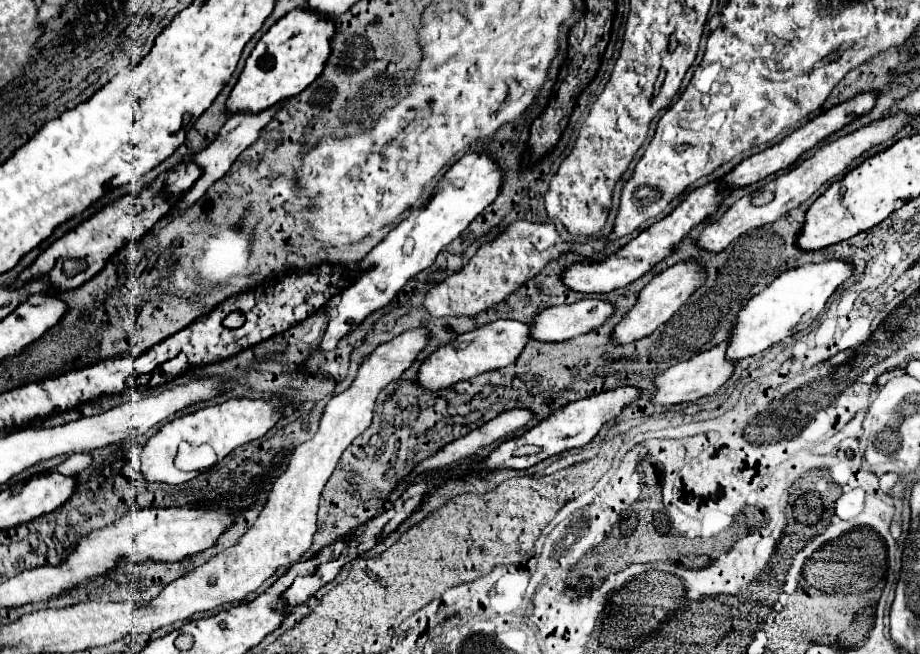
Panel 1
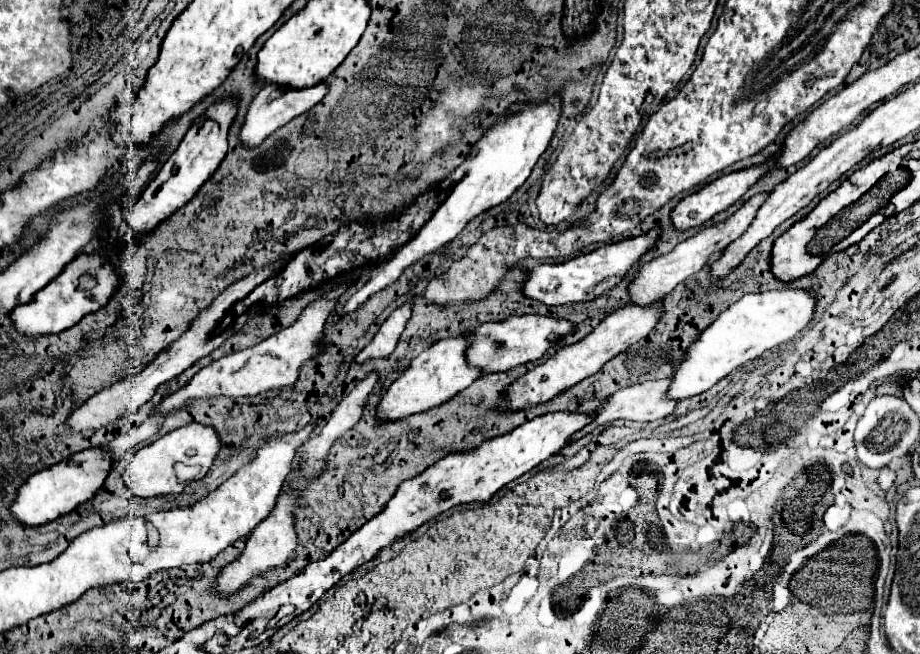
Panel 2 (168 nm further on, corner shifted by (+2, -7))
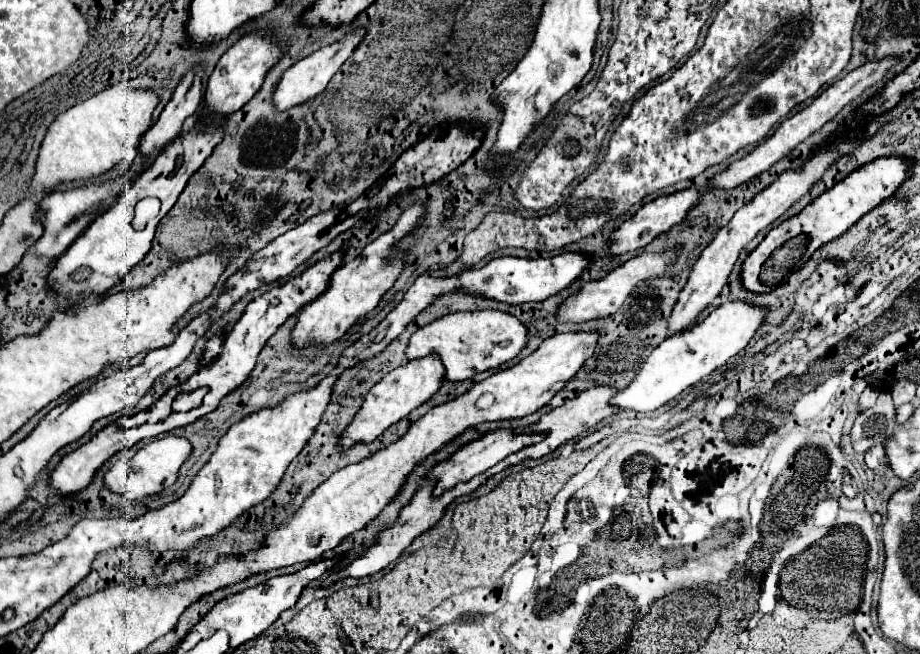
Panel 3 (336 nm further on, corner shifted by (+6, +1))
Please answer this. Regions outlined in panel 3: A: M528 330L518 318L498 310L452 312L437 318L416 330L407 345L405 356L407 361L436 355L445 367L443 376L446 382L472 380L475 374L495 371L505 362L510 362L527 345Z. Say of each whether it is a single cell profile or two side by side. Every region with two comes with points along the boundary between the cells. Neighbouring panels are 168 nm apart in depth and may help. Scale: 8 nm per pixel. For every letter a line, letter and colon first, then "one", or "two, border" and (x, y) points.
A: one

